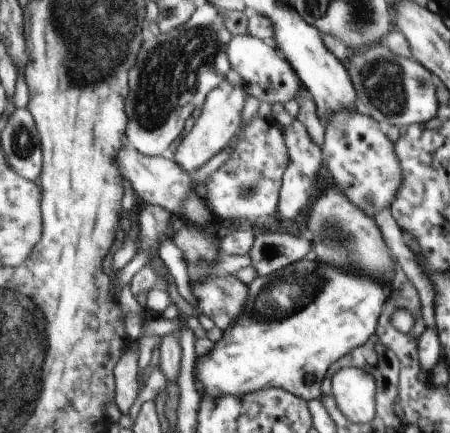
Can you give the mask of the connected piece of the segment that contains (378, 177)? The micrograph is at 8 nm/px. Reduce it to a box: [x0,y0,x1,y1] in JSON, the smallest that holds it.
[323,108,401,218]

